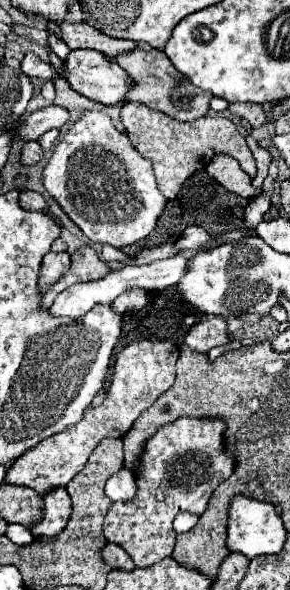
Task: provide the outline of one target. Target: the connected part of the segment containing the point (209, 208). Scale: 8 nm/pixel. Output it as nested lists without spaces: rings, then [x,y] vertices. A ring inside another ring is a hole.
[[[197,171],[195,175],[191,175],[183,183],[179,195],[175,199],[167,201],[165,211],[157,219],[157,225],[155,225],[153,233],[149,233],[149,237],[145,241],[141,241],[137,245],[137,249],[139,247],[157,247],[157,245],[163,245],[163,243],[169,243],[169,241],[177,241],[181,237],[181,233],[189,225],[201,225],[207,233],[213,233],[213,235],[221,235],[221,233],[229,231],[229,229],[241,227],[245,205],[247,205],[247,199],[241,199],[241,197],[237,197],[233,193],[229,195],[217,181],[207,177],[205,171]],[[221,209],[229,209],[229,213],[233,213],[233,221],[229,221],[229,225],[221,225]]]

